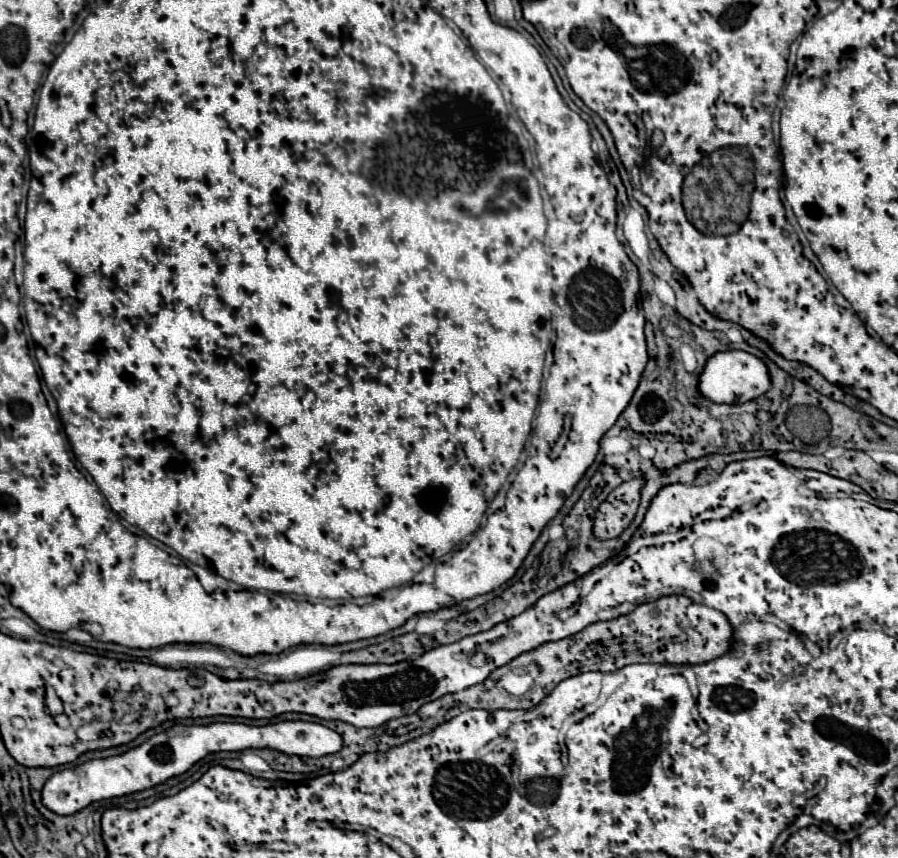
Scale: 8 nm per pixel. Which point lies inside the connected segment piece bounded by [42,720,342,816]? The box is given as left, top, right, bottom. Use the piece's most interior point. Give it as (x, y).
(162, 756)

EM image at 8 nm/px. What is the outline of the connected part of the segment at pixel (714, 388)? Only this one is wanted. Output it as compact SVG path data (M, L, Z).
M728 350L728 352L718 352L708 360L700 376L698 388L712 402L726 402L726 404L748 402L762 396L770 388L770 374L766 364L754 354L744 350Z

